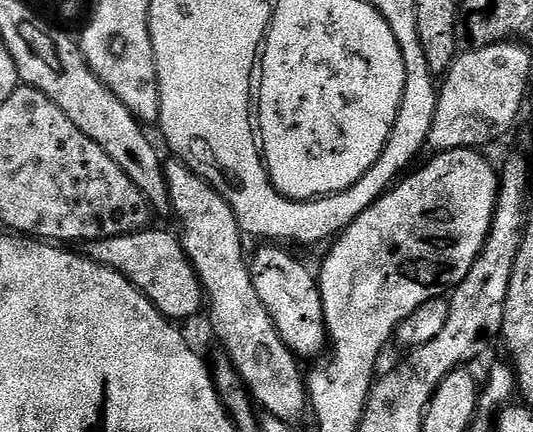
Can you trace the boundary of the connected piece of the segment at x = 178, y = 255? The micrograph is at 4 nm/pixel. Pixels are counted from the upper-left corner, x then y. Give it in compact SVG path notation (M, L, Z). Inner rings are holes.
M144 228L134 230L131 234L109 236L85 246L86 257L92 258L105 268L113 268L125 280L133 284L146 296L168 320L191 318L205 306L203 285L199 283L193 264L187 259L182 241L167 230Z

